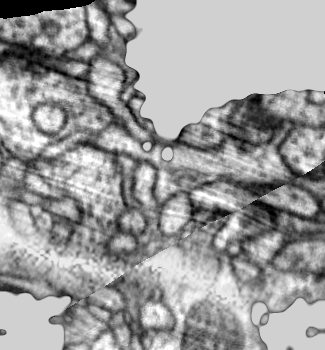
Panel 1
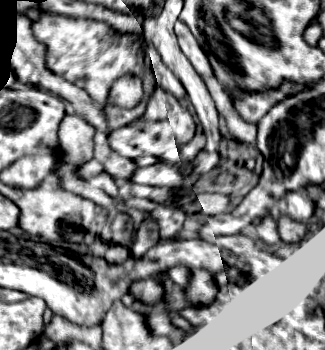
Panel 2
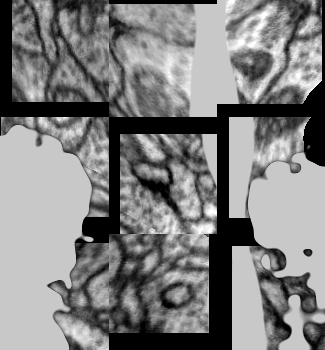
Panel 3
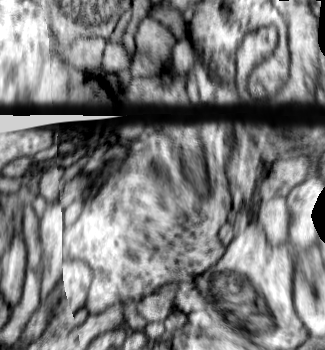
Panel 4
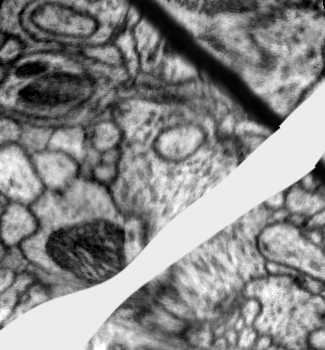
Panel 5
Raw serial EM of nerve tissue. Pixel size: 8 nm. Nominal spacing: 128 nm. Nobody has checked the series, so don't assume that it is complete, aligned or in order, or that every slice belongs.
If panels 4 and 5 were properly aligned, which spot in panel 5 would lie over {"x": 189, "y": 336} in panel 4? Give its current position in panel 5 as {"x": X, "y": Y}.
{"x": 161, "y": 334}

